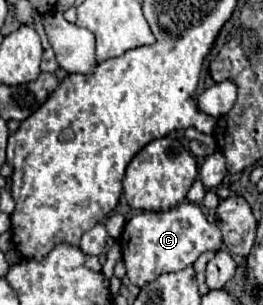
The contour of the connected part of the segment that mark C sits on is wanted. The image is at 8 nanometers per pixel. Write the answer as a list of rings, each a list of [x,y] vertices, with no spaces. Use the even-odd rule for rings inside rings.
[[[181,202],[165,212],[135,214],[125,226],[127,228],[123,228],[119,246],[127,268],[127,278],[135,286],[153,282],[165,272],[175,272],[193,266],[203,252],[221,248],[221,232],[215,224],[207,222],[207,216],[203,214],[201,206],[193,202]]]

